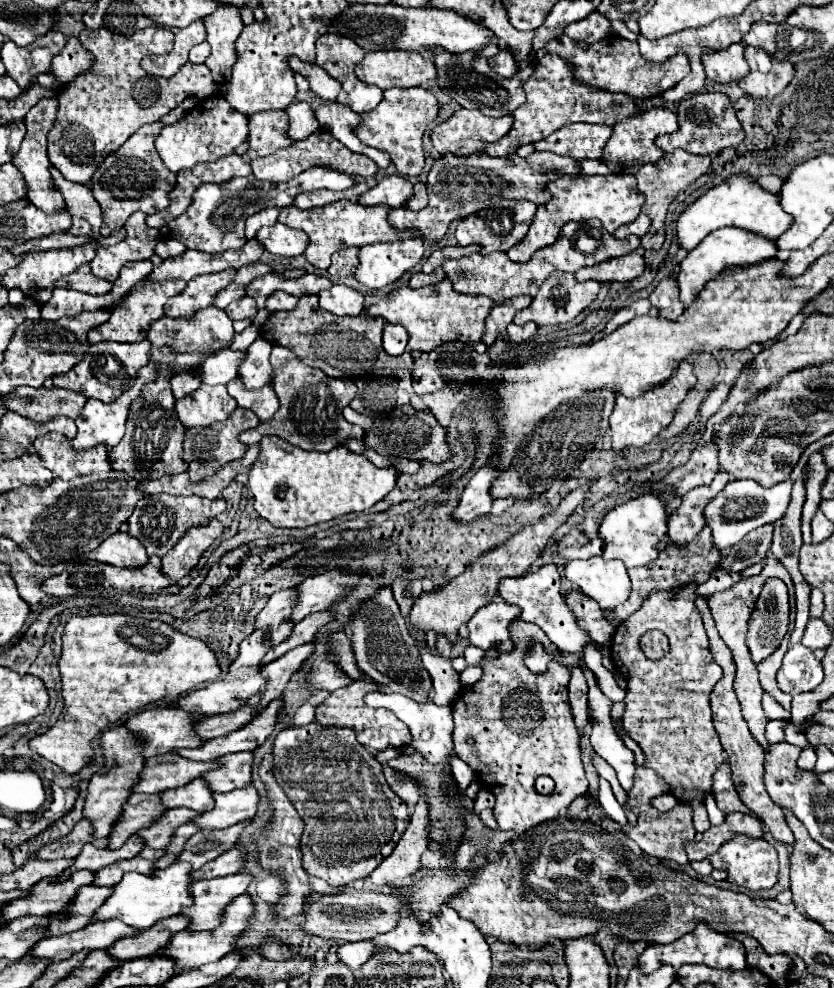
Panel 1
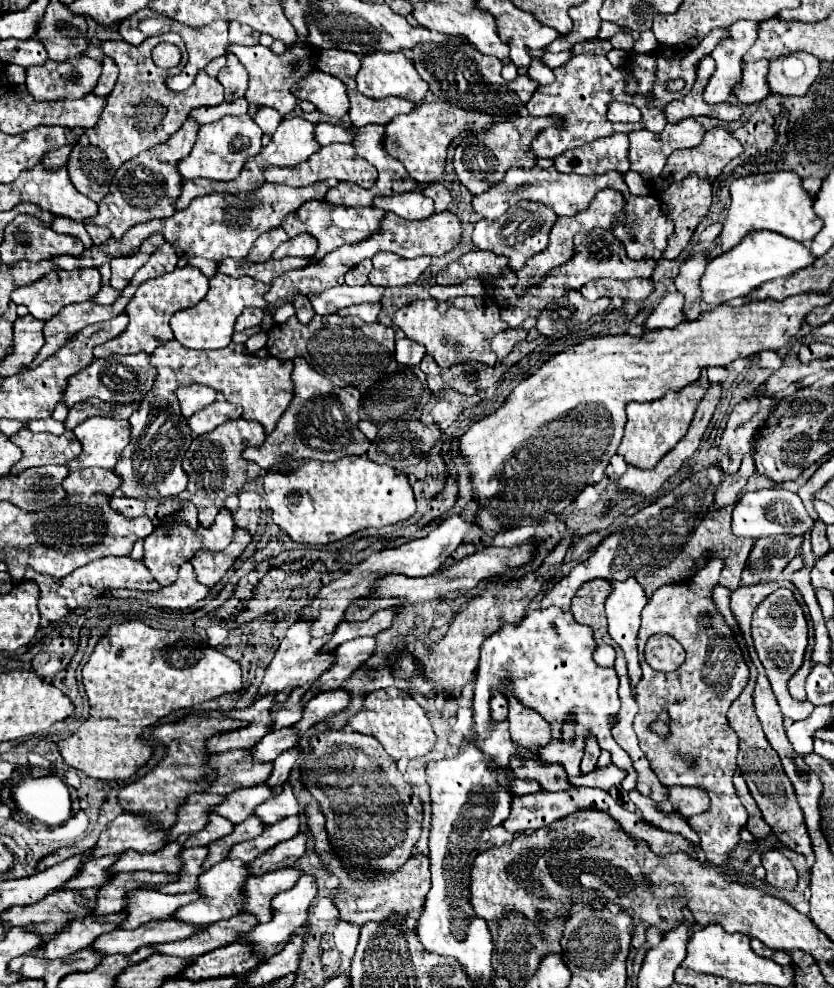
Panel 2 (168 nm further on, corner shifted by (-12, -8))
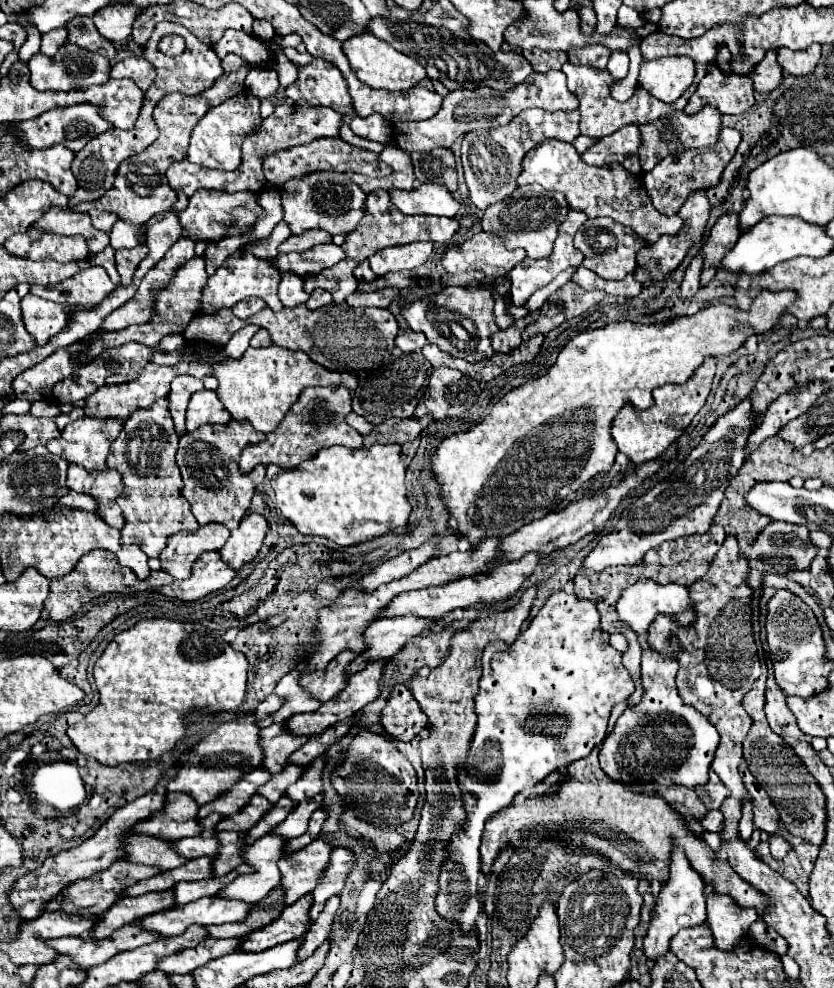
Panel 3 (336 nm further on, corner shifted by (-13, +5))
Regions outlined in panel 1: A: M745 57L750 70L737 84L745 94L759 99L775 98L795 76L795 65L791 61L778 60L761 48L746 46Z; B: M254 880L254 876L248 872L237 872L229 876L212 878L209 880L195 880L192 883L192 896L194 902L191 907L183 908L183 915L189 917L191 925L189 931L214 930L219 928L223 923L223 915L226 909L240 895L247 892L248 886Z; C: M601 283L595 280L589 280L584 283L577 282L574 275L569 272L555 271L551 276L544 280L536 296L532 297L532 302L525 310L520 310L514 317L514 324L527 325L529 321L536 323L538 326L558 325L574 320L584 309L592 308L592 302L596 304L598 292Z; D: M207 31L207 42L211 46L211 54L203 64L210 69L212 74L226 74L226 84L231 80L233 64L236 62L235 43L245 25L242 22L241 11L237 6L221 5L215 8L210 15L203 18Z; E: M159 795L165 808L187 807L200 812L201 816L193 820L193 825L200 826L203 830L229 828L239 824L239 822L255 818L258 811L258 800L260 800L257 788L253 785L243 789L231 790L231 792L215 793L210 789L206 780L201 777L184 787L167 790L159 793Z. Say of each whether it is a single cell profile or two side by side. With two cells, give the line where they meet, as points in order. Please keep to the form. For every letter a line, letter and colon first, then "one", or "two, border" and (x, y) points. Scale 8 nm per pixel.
A: one
B: one
C: one
D: one
E: two, border (215, 793), (213, 795), (213, 807), (201, 813)

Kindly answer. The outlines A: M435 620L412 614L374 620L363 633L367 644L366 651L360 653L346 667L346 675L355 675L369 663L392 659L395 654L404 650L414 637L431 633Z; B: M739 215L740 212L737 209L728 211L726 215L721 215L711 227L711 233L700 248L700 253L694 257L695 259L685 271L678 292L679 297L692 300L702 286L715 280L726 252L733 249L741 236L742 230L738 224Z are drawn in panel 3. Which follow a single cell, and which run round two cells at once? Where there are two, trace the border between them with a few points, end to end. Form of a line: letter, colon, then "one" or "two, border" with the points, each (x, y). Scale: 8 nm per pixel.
A: one
B: two, border (701, 253), (702, 263), (699, 281), (702, 285)

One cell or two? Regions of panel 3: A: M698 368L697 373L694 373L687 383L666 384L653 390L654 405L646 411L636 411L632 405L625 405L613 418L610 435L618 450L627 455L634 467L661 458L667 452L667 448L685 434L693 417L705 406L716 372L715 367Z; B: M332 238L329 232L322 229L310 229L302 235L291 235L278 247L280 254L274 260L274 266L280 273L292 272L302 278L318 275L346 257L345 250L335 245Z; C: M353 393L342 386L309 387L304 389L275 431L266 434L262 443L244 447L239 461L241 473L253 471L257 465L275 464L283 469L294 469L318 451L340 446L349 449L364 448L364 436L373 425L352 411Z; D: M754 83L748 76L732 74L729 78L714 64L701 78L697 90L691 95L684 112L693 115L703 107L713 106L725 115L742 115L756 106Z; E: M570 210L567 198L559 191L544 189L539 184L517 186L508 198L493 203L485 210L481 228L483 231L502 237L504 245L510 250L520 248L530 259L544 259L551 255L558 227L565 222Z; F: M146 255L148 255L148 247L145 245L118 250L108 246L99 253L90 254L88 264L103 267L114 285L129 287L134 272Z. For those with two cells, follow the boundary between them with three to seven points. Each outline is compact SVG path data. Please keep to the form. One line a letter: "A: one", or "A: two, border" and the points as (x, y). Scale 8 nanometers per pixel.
A: one
B: two, border (332, 242), (316, 244), (300, 252), (292, 251), (280, 254)
C: two, border (351, 409), (344, 416), (344, 420), (363, 436)
D: one
E: one
F: two, border (116, 250), (114, 252), (114, 263), (119, 275), (120, 285)

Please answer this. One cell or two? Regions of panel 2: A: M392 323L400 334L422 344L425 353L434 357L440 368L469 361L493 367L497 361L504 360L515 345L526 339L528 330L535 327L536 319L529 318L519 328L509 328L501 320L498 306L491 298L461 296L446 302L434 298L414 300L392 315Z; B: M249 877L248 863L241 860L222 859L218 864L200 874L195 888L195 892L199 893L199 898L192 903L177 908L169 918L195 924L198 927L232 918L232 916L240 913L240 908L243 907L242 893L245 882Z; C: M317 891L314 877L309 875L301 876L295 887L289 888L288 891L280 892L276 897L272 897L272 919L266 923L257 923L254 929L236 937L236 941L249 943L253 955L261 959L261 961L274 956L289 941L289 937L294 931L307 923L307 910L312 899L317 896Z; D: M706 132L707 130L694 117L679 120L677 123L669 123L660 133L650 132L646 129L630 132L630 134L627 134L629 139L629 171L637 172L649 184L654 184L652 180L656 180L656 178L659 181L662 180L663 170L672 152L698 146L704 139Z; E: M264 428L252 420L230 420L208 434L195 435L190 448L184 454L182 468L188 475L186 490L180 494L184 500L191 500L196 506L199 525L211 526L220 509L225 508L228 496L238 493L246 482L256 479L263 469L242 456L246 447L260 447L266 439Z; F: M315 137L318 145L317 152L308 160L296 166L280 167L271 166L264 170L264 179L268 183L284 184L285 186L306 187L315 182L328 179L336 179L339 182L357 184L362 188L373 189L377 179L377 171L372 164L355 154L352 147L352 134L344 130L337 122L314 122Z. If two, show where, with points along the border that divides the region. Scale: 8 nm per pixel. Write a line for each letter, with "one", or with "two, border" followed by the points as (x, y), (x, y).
A: two, border (508, 328), (496, 333), (490, 340), (490, 348), (498, 360)
B: one
C: one
D: one
E: one
F: two, border (350, 143), (333, 142), (318, 147)

